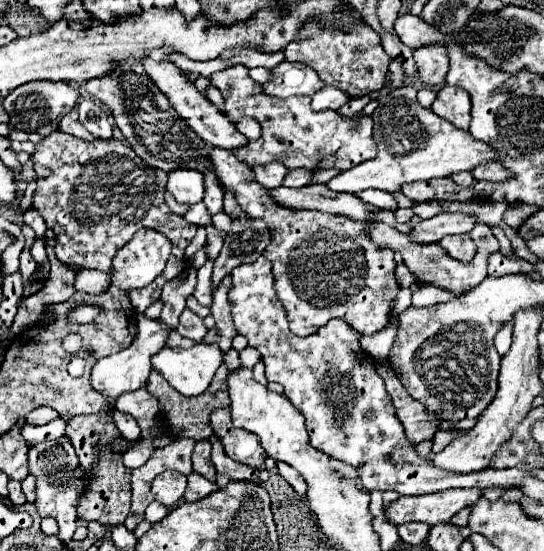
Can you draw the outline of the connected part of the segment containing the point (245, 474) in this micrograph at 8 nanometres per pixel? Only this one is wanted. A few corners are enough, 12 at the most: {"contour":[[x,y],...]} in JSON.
{"contour":[[220,441],[212,443],[212,461],[218,487],[230,481],[260,485],[260,471],[224,453]]}

